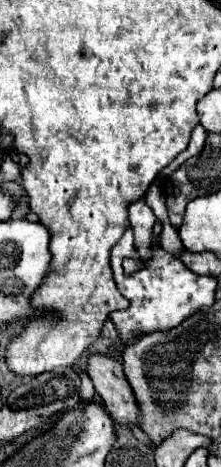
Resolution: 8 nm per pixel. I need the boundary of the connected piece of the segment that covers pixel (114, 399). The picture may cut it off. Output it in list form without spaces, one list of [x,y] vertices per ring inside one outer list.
[[[94,354],[88,360],[88,376],[94,382],[96,394],[102,398],[106,412],[118,422],[126,426],[138,426],[140,408],[134,398],[132,386],[128,384],[122,364]]]

